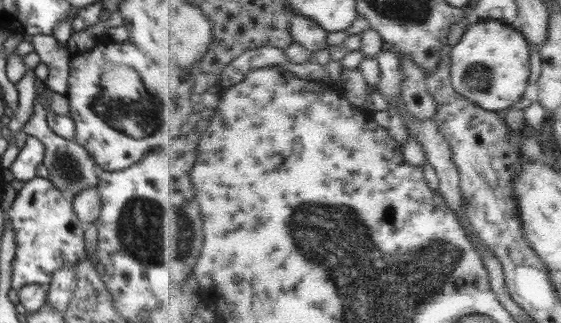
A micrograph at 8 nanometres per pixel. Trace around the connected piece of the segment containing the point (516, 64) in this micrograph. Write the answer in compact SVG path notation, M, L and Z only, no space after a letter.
M477 20L471 23L452 50L454 86L459 93L486 107L486 110L502 111L515 106L519 100L523 100L531 82L531 47L519 24L511 25L503 20Z

